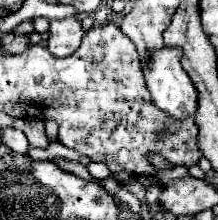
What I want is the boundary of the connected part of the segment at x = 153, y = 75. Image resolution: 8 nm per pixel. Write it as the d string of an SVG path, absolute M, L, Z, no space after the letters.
M169 47L155 51L155 55L151 55L151 59L147 59L145 81L147 81L147 89L151 93L153 105L159 107L163 113L167 113L171 119L183 121L183 119L189 119L195 115L195 111L197 111L197 89L193 87L189 75L183 71L183 67L179 63L179 51L169 49Z

